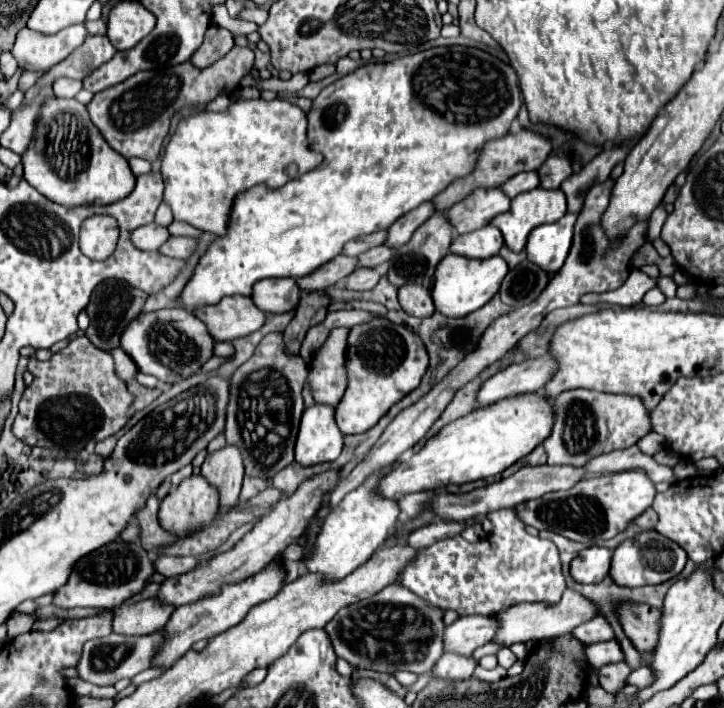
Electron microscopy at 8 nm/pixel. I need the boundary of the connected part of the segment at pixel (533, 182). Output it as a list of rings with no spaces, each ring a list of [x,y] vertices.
[[[520,172],[514,178],[510,178],[506,184],[502,184],[502,192],[506,192],[506,196],[516,198],[518,194],[526,192],[526,190],[534,190],[538,188],[538,174],[536,172]]]

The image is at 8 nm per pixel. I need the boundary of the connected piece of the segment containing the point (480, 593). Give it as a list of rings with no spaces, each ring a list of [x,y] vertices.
[[[512,508],[490,512],[490,520],[494,524],[490,538],[482,538],[476,544],[466,542],[462,536],[436,542],[402,570],[398,584],[410,588],[428,604],[456,610],[460,616],[492,616],[520,602],[556,604],[566,590],[556,544],[530,536]]]

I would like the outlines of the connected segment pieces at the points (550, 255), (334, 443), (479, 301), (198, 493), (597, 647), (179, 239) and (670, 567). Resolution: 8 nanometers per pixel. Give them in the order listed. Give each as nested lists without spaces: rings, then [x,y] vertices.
[[[566,214],[554,224],[542,224],[534,228],[526,244],[528,260],[532,264],[538,264],[544,272],[558,272],[572,244],[574,222],[576,222],[576,216]]]
[[[314,404],[302,414],[296,440],[296,462],[302,466],[332,462],[342,452],[342,440],[344,434],[336,426],[334,408],[326,404]]]
[[[446,254],[436,268],[434,284],[432,284],[432,300],[436,304],[436,310],[448,318],[468,316],[470,312],[482,308],[498,292],[506,272],[508,272],[508,264],[504,262],[502,256],[472,260],[458,254]]]
[[[190,476],[176,490],[170,490],[170,494],[162,500],[158,522],[172,536],[192,536],[194,532],[200,532],[202,528],[206,528],[206,524],[212,524],[216,512],[218,512],[216,488],[210,486],[202,476]]]
[[[618,640],[590,644],[590,646],[586,646],[586,656],[590,660],[590,666],[596,668],[596,670],[606,666],[606,664],[614,664],[614,662],[624,660],[624,652],[622,652]]]
[[[170,236],[168,242],[160,248],[162,254],[172,256],[172,258],[190,258],[196,250],[198,242],[194,238],[186,238],[186,236]]]
[[[646,530],[646,532],[640,532],[632,540],[624,540],[614,550],[612,564],[610,564],[610,578],[618,586],[628,586],[628,588],[646,586],[646,584],[662,584],[676,578],[682,572],[686,560],[688,556],[678,544],[674,544],[672,540],[668,540],[656,530]]]

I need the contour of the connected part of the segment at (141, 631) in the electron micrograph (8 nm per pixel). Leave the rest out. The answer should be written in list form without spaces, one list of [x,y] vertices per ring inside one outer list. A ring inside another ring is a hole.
[[[154,598],[136,604],[122,604],[114,608],[114,632],[126,636],[154,634],[166,626],[170,612],[174,612],[174,608],[166,608],[166,604],[158,604]]]

